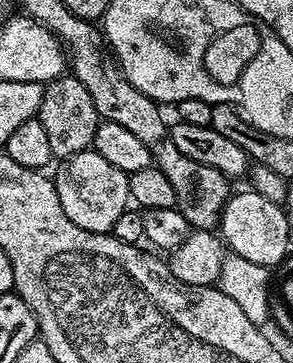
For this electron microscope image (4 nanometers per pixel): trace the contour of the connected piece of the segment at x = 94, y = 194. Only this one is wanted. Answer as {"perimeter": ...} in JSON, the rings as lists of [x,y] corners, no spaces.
{"perimeter":[[[92,148],[64,158],[60,165],[55,184],[59,203],[63,211],[67,211],[67,219],[71,219],[75,227],[83,227],[83,231],[112,234],[119,215],[123,215],[131,205],[129,174],[107,163],[107,159],[103,159],[103,155]]]}

